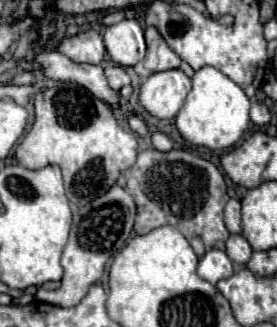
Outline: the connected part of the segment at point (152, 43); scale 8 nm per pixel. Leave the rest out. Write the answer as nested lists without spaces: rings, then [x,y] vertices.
[[[155,27],[145,29],[145,41],[147,41],[147,55],[139,65],[133,67],[135,73],[139,73],[141,77],[149,77],[151,73],[157,73],[157,71],[179,69],[181,65],[179,55],[163,41],[163,37]]]

